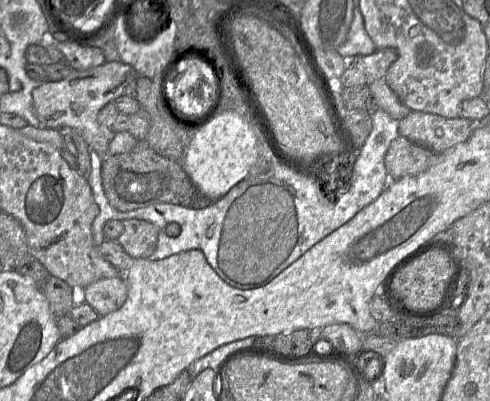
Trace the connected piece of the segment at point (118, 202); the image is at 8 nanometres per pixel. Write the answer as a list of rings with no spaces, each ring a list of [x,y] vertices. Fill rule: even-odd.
[[[140,141],[129,153],[109,155],[102,163],[102,185],[109,204],[121,212],[128,212],[156,203],[170,203],[190,209],[203,209],[213,201],[199,191],[179,162],[161,156],[151,149],[147,141]]]

